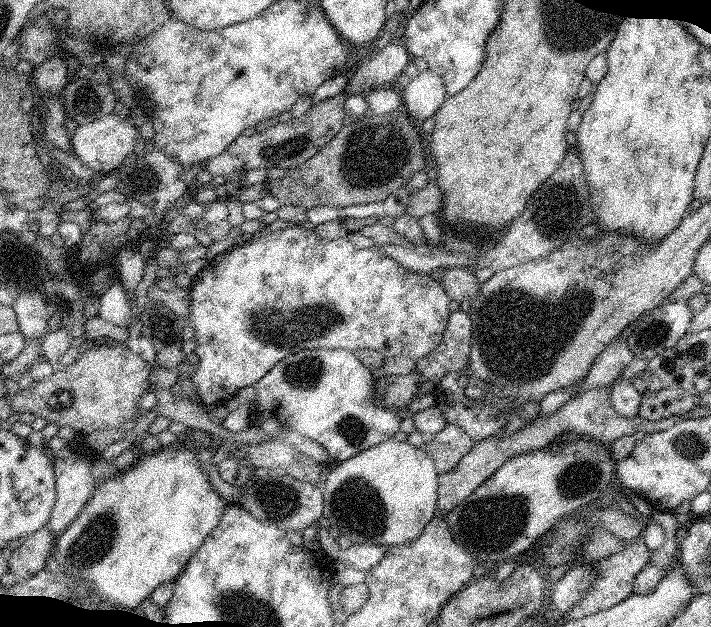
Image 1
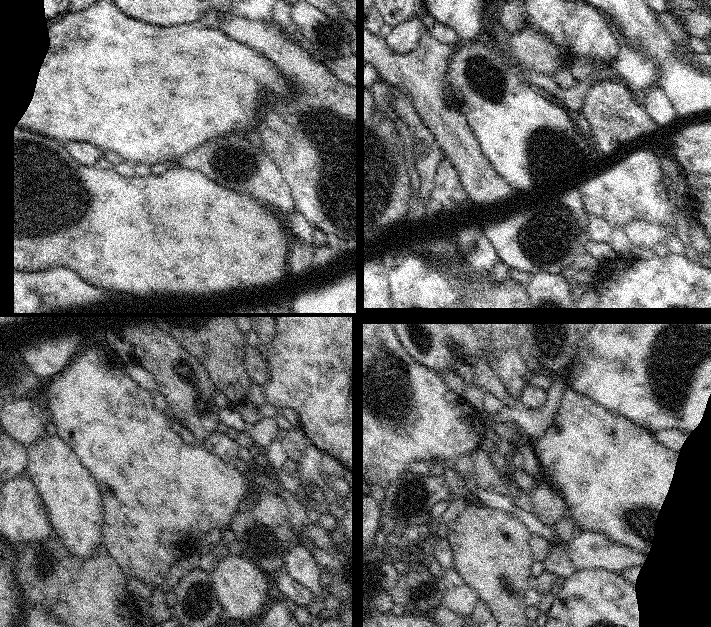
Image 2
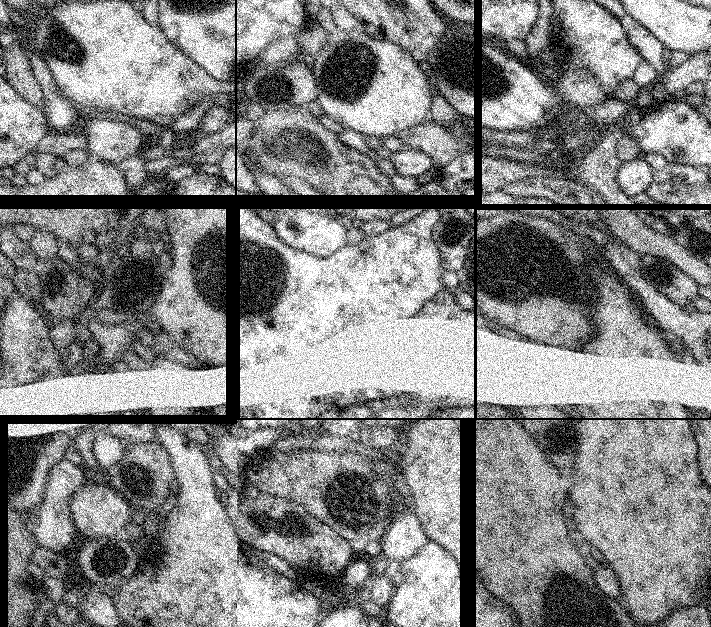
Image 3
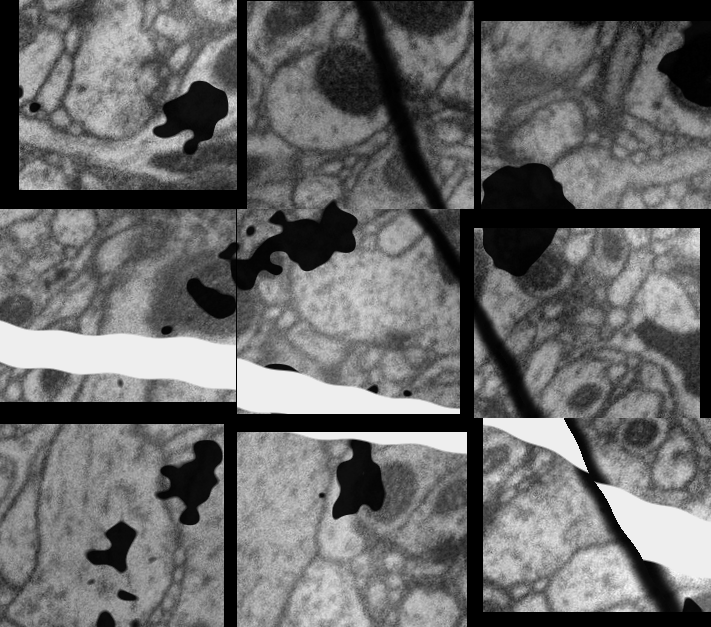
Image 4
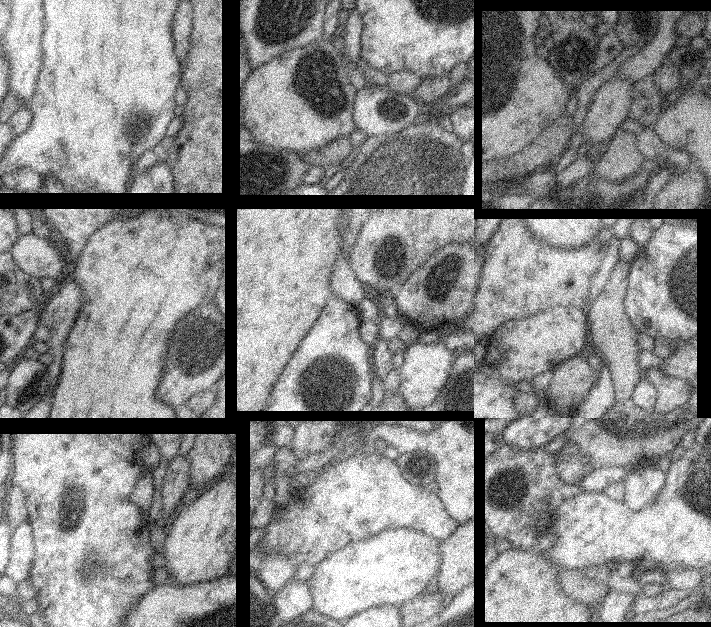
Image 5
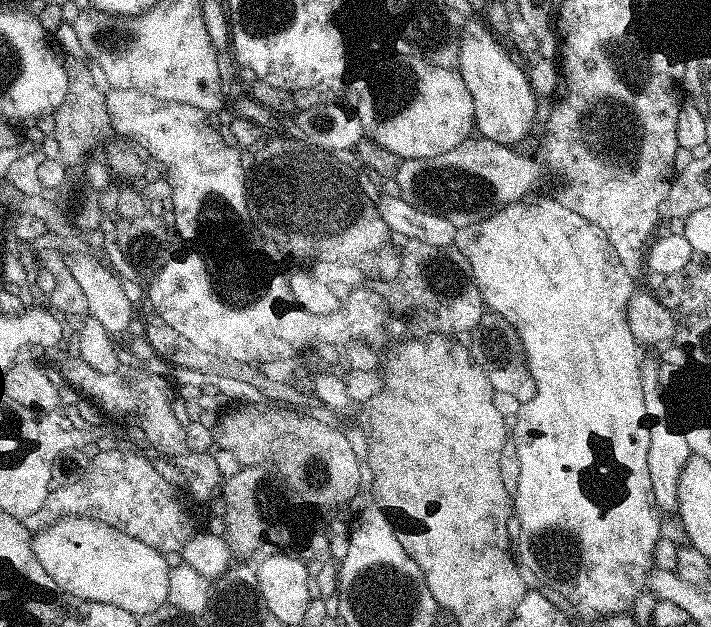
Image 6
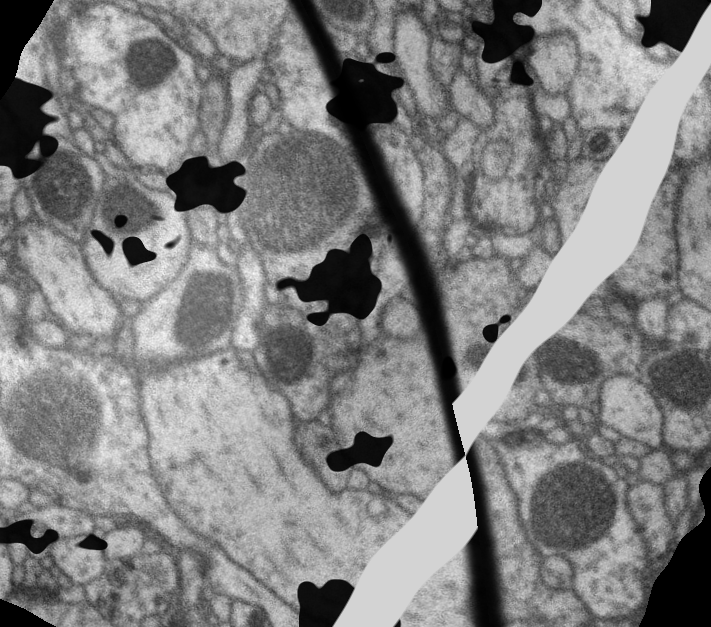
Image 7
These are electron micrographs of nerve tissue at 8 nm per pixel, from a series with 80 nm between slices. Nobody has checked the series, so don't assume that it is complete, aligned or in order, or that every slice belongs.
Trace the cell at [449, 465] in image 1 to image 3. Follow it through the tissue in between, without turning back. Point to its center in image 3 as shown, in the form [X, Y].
[430, 138]

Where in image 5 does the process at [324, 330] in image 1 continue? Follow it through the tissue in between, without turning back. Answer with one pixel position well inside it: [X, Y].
[489, 95]

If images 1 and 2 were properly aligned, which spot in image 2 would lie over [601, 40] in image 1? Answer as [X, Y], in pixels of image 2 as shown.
[58, 153]

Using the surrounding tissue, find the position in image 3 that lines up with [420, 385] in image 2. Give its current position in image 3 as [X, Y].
[257, 238]

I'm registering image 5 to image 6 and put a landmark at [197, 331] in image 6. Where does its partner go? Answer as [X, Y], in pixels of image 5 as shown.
[520, 133]

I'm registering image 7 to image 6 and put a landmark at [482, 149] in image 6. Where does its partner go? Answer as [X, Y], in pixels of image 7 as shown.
[143, 323]

